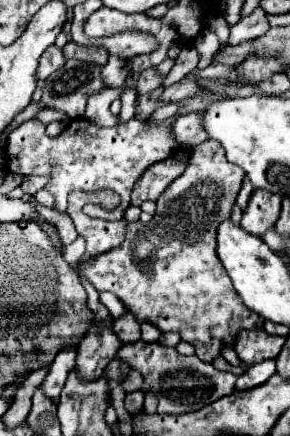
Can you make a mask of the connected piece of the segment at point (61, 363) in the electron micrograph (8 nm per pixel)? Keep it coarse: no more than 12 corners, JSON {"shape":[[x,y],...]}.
{"shape":[[61,351],[39,385],[57,405],[77,351]]}

